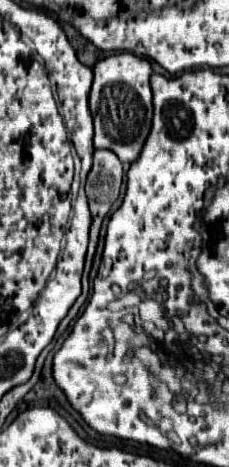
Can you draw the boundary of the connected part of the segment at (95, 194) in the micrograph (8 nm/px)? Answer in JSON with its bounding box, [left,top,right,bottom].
[86,149,122,255]

